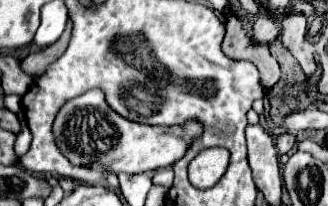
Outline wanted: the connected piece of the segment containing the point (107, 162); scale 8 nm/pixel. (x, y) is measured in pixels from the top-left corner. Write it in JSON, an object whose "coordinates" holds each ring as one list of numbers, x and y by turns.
{"coordinates":[[93,88,87,94,67,100,53,122,53,136,59,152,73,164,99,170,103,168,105,174,141,174,153,172,157,168,167,168,177,162,191,138,199,134,197,122,187,122,187,126,149,126,131,122,119,116,105,100,103,90]]}

